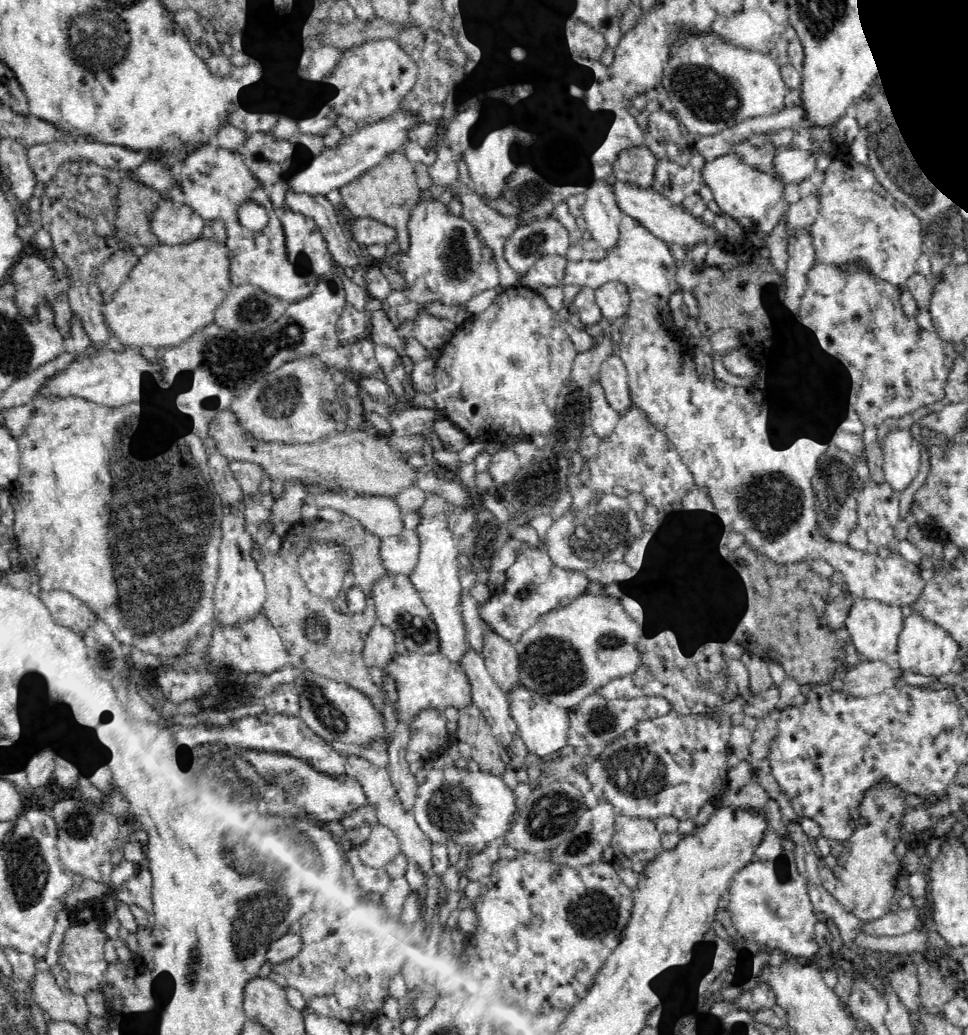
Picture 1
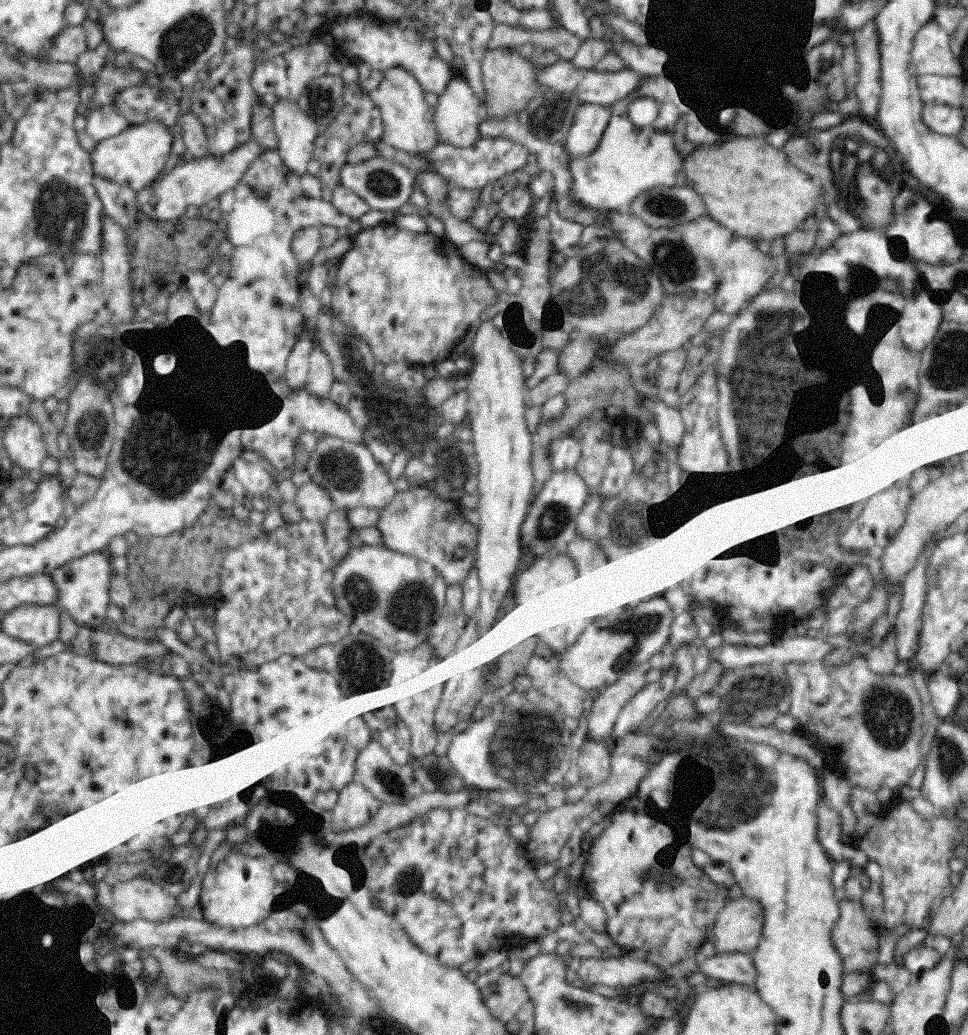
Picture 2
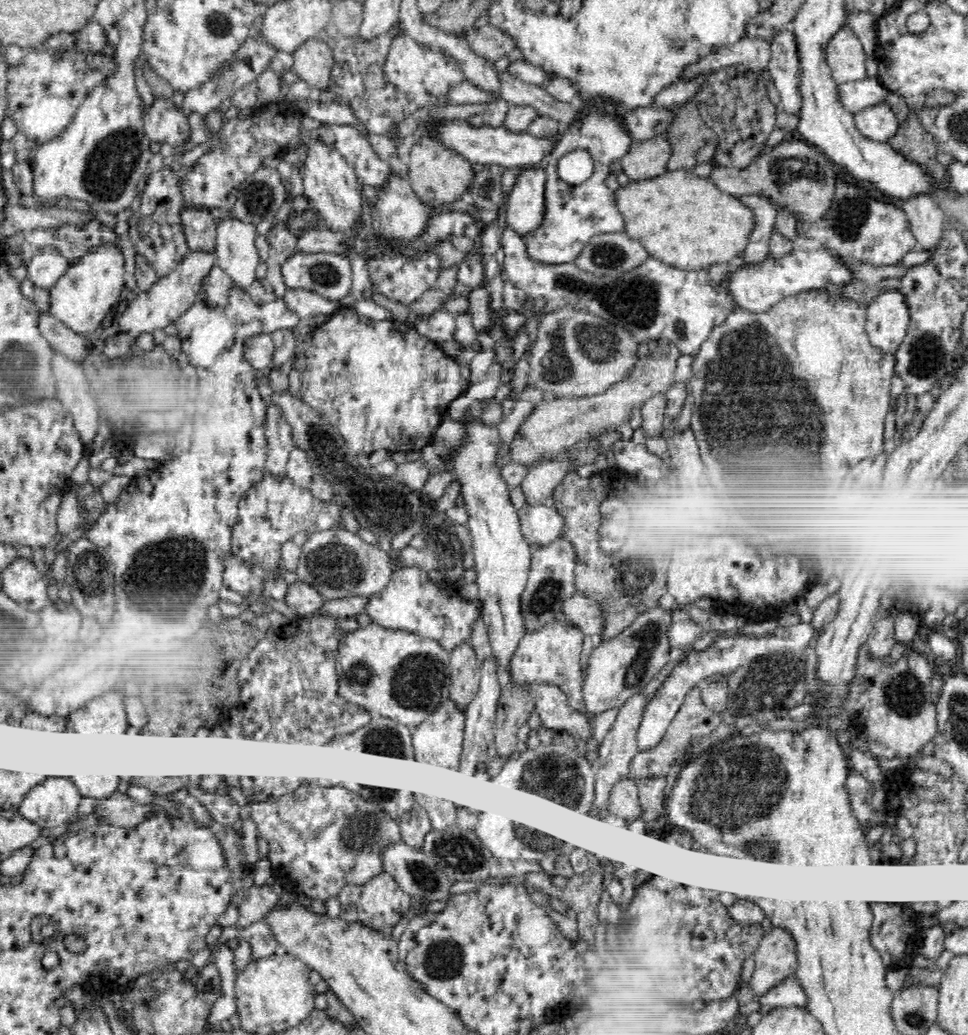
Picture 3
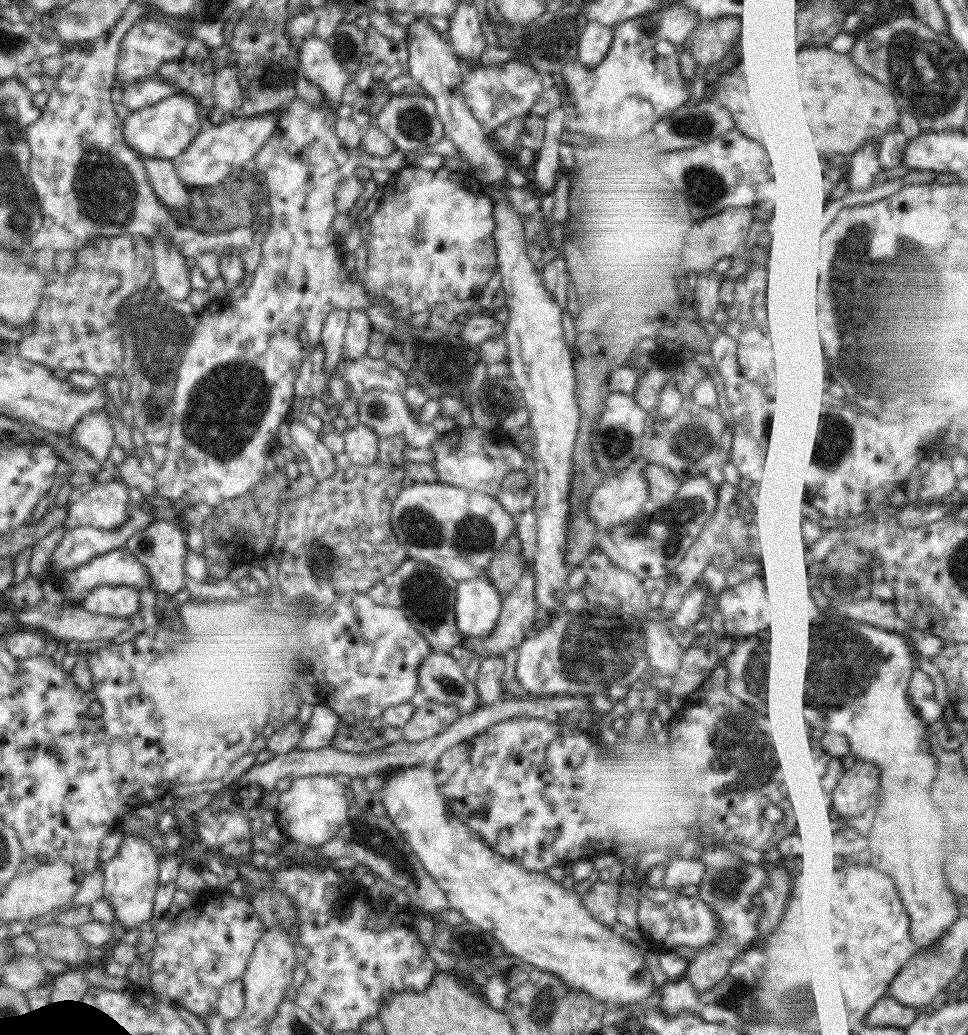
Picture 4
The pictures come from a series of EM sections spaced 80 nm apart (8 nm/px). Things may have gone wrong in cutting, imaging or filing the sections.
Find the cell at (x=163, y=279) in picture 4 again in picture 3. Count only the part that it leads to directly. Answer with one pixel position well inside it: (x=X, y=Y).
(x=73, y=386)

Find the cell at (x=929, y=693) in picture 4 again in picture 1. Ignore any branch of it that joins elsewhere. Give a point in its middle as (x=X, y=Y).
(x=136, y=892)

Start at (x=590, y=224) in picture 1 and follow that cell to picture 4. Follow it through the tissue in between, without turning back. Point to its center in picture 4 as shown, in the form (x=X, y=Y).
(x=319, y=63)

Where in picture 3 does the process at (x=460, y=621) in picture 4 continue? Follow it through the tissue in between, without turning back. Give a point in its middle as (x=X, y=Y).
(x=437, y=744)

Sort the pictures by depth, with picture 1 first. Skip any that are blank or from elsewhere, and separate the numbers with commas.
1, 3, 2, 4

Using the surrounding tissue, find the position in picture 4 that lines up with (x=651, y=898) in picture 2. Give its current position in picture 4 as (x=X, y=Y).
(x=738, y=790)

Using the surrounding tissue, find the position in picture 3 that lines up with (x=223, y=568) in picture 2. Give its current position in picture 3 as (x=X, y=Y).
(x=236, y=676)

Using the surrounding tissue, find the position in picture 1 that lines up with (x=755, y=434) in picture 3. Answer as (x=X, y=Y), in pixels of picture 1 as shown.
(x=158, y=531)

